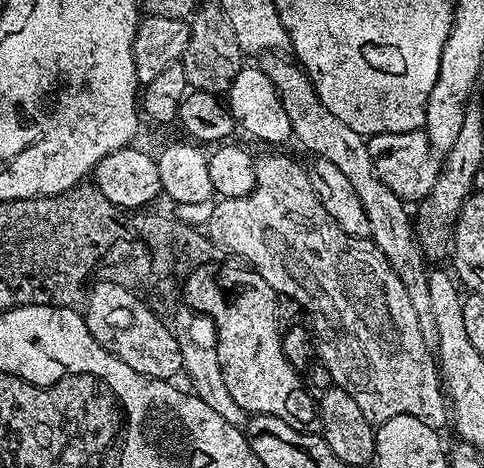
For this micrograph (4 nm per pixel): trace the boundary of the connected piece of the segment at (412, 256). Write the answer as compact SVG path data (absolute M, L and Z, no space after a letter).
M284 55L261 56L258 69L268 77L276 90L277 96L280 97L281 105L285 108L287 118L290 119L291 136L295 140L300 140L301 147L309 149L312 155L334 163L334 167L338 167L338 171L342 171L342 175L346 175L346 179L350 179L350 187L354 187L354 195L358 195L358 199L362 203L362 211L366 211L366 219L370 219L368 237L376 244L378 251L382 251L382 255L386 255L394 275L398 275L398 279L402 279L402 287L406 287L406 295L410 295L410 303L418 315L418 327L422 327L422 339L426 339L429 347L435 346L438 339L438 331L434 327L434 314L430 311L429 270L427 267L424 267L426 259L414 236L413 218L410 216L409 210L408 213L404 210L407 209L405 202L401 201L398 195L394 195L394 191L390 191L382 183L380 177L377 177L376 171L372 166L372 156L368 151L367 140L358 131L346 127L346 123L342 123L342 119L338 119L338 115L330 115L330 111L326 111L322 99L318 99L316 87L303 68L295 60L289 59L287 61L286 58L280 56Z

